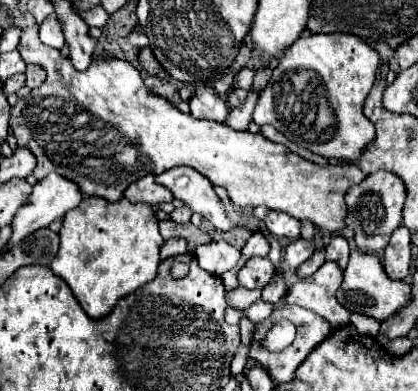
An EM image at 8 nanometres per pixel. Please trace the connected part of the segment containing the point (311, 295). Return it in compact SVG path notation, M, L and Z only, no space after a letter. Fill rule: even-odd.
M325 262L313 276L297 282L299 292L289 292L287 304L299 304L325 318L333 328L341 328L349 322L349 312L335 298L341 278L341 268L335 262Z

